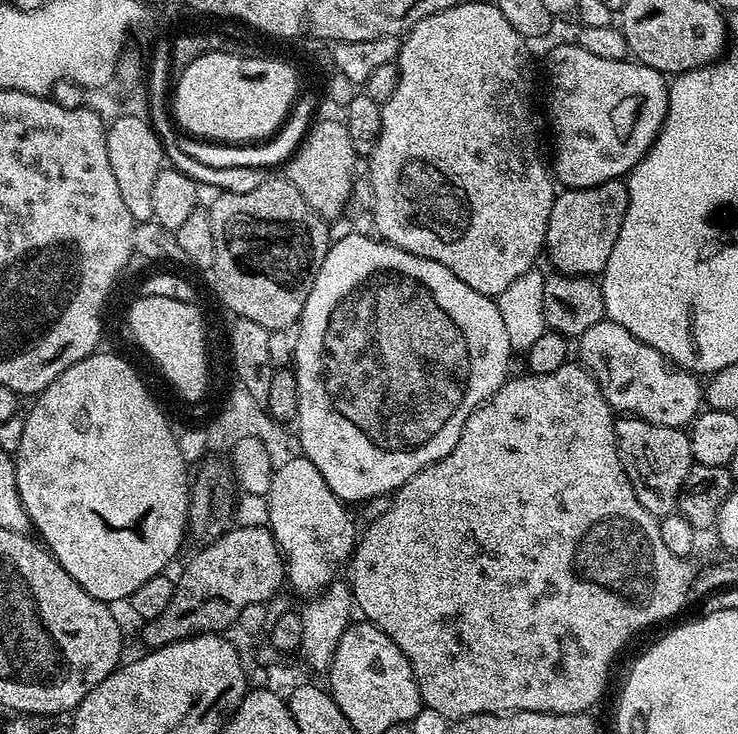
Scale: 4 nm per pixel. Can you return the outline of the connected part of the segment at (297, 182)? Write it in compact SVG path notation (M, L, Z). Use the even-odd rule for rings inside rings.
M343 119L320 120L309 127L301 142L287 161L287 180L306 198L306 206L314 210L325 222L343 217L344 207L352 196L352 179L356 176L358 153L350 142L350 130Z

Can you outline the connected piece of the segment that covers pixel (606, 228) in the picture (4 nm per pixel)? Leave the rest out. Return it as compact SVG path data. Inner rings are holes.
M623 179L602 182L586 189L569 188L561 191L550 206L550 222L546 226L544 239L546 256L552 259L552 264L556 267L553 269L565 276L599 277L610 258L610 250L614 250L614 242L618 242L618 230L622 230L622 222L627 213L628 186Z

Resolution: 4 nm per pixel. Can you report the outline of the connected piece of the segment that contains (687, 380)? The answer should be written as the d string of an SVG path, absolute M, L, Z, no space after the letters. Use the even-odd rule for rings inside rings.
M607 318L599 320L579 336L578 344L579 363L598 382L613 413L637 416L639 420L654 422L658 426L683 429L700 415L706 400L701 377L679 368L654 350L654 346L646 346L646 342L634 338L626 326L618 326L618 322Z

